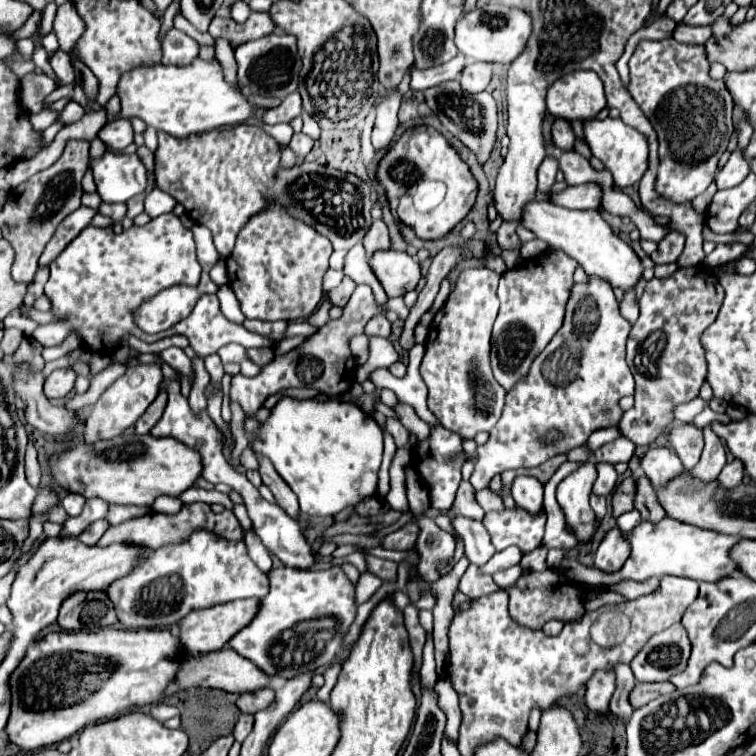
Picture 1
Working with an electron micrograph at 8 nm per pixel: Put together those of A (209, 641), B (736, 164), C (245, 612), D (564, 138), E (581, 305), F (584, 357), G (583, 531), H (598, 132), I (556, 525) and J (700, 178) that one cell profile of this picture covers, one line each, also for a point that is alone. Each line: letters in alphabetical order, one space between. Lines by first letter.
A C
B
D
E F
G
H
I
J

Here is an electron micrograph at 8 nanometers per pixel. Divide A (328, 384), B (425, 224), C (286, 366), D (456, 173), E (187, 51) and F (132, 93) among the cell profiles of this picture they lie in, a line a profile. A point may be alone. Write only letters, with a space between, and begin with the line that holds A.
A C
B D
E
F

